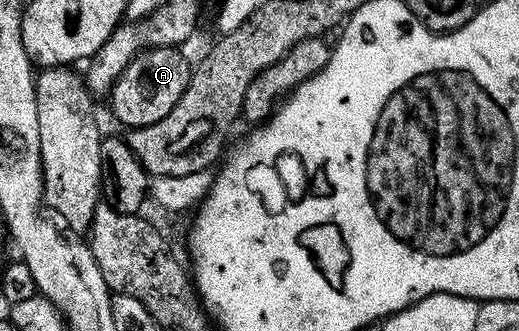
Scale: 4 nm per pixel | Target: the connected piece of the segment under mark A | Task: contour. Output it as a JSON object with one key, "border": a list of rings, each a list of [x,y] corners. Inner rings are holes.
{"border":[[[157,47],[138,53],[136,58],[122,71],[110,90],[112,113],[128,129],[146,127],[166,119],[170,111],[182,99],[182,91],[192,78],[193,62],[188,62],[176,47]]]}

